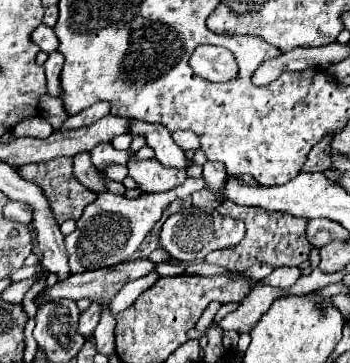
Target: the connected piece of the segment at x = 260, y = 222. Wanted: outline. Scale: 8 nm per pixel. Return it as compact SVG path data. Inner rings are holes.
M223 201L217 209L221 215L241 219L247 227L245 241L231 249L219 249L205 257L205 263L221 265L229 271L245 271L255 263L267 263L271 267L281 265L301 265L309 259L309 251L313 245L307 241L307 223L309 219L295 217L281 211L267 211L261 207L247 207L247 205L235 205L233 201Z

